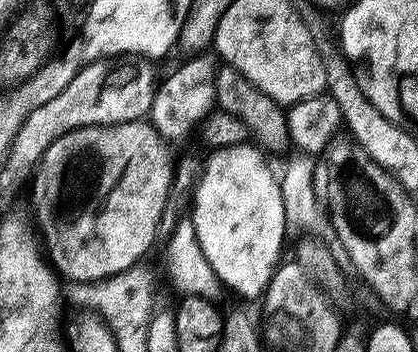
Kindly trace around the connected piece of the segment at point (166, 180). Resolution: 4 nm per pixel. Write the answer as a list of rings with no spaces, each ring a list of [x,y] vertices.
[[[145,120],[124,122],[112,134],[112,149],[118,155],[125,154],[125,158],[109,193],[109,206],[105,206],[101,222],[97,222],[93,242],[89,242],[85,250],[77,250],[77,254],[65,262],[64,277],[74,278],[72,281],[77,284],[98,282],[138,265],[144,259],[141,257],[152,248],[157,230],[162,229],[161,213],[169,199],[169,191],[173,189],[175,157],[169,151],[170,143],[152,124]]]

